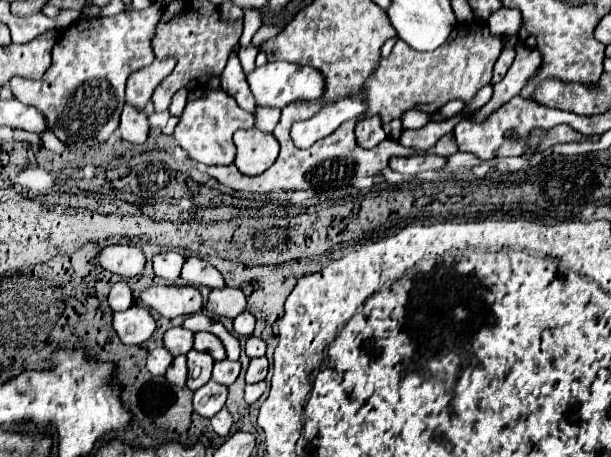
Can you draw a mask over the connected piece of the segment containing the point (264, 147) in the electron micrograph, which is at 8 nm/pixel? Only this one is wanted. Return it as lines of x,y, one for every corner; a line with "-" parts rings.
256,127
250,131
236,131
234,145
238,149
234,163
244,175
264,173
268,167
274,165
280,153
280,145
274,135
264,133

